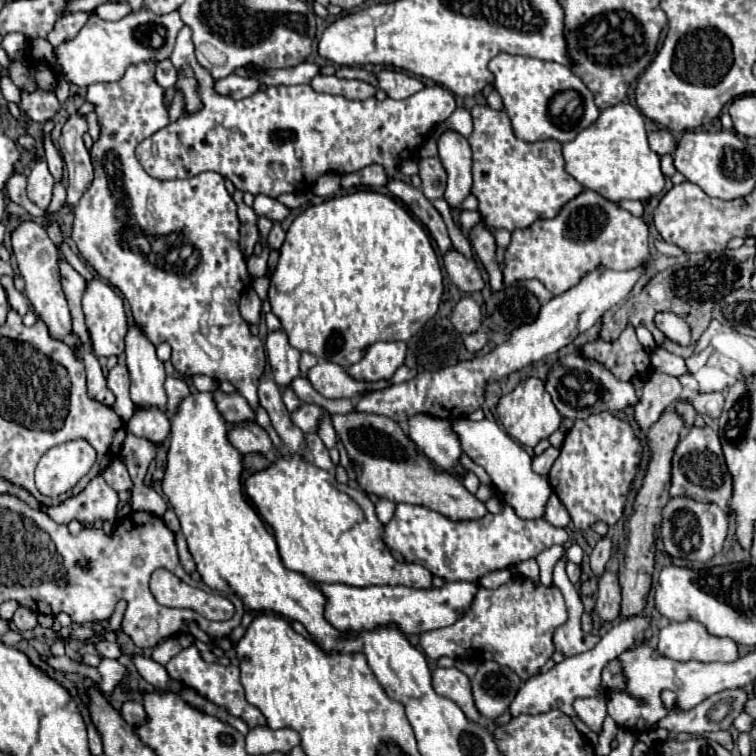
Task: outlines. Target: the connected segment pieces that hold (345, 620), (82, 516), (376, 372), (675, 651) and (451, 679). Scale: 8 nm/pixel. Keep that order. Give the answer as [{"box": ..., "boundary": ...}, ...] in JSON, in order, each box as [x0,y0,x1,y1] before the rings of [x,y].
[{"box":[320,581,478,633],"boundary":[[[446,581],[442,587],[414,589],[404,585],[380,585],[380,587],[350,587],[350,585],[320,585],[326,595],[326,619],[340,631],[368,631],[378,625],[398,623],[400,629],[408,633],[424,633],[430,629],[446,627],[458,621],[474,593],[478,591],[476,581]]]},{"box":[44,475,118,525],"boundary":[[[102,475],[94,477],[80,495],[66,499],[58,507],[44,507],[46,515],[64,525],[74,519],[82,525],[92,525],[94,521],[114,521],[116,511],[118,493],[102,479]]]},{"box":[346,341,406,381],"boundary":[[[378,341],[368,347],[366,355],[350,365],[346,371],[356,381],[380,381],[390,379],[394,371],[404,363],[406,343],[402,341]]]},{"box":[656,621,740,663],"boundary":[[[680,621],[668,623],[660,629],[656,651],[662,657],[674,661],[722,661],[730,663],[740,657],[738,645],[728,637],[714,637],[698,621]]]},{"box":[432,667,480,721],"boundary":[[[456,667],[450,669],[436,669],[432,673],[432,685],[434,691],[442,697],[452,699],[470,721],[478,721],[480,713],[476,711],[474,699],[472,699],[472,689],[470,689],[470,679],[458,671]]]}]

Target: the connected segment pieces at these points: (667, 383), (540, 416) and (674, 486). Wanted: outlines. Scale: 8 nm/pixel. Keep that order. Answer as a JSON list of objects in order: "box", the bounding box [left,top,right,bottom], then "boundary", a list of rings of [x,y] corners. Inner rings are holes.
[{"box":[634,373,682,431],"boundary":[[[654,373],[642,387],[640,403],[634,407],[634,419],[642,431],[658,421],[664,409],[682,395],[682,385],[676,377]]]},{"box":[496,377,562,447],"boundary":[[[538,377],[522,379],[510,393],[500,397],[496,411],[498,411],[498,419],[500,419],[502,427],[506,429],[506,433],[528,447],[536,447],[538,441],[548,439],[554,431],[558,431],[558,427],[562,423],[562,415],[554,407],[550,393],[546,393],[544,381]]]},{"box":[670,425,732,511],"boundary":[[[704,425],[692,427],[684,439],[674,449],[672,457],[672,481],[670,481],[670,495],[688,495],[696,501],[704,503],[718,503],[724,511],[728,511],[728,501],[732,497],[732,477],[726,469],[724,455],[720,449],[718,433]]]}]

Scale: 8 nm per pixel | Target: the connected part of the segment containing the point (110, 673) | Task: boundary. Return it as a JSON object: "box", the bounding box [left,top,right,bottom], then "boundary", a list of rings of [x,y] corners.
{"box":[98,657,126,691],"boundary":[[[102,657],[100,665],[98,665],[98,673],[102,677],[101,687],[103,691],[112,691],[118,685],[118,681],[126,675],[126,669],[118,661]]]}

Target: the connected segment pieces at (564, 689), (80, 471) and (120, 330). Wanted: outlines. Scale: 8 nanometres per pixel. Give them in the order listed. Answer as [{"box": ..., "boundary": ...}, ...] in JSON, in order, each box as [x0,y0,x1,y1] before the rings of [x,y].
[{"box":[510,617,650,745],"boundary":[[[630,617],[630,619],[622,619],[618,625],[612,627],[612,631],[608,631],[600,643],[586,651],[586,653],[580,653],[580,655],[574,655],[574,657],[568,657],[564,659],[562,663],[554,665],[548,673],[542,673],[542,675],[536,675],[536,677],[530,677],[518,691],[516,699],[512,701],[510,705],[510,713],[512,717],[518,717],[522,713],[546,713],[546,711],[552,711],[552,709],[560,709],[562,713],[570,715],[576,723],[576,727],[580,729],[580,733],[592,743],[596,745],[598,743],[598,735],[592,733],[574,713],[572,709],[572,701],[578,699],[578,697],[604,697],[604,689],[600,685],[600,673],[604,669],[604,665],[612,659],[616,659],[618,655],[622,655],[626,649],[630,649],[630,645],[634,643],[636,637],[640,637],[644,633],[644,629],[650,625],[650,619],[644,619],[644,617]]]},{"box":[36,441,96,497],"boundary":[[[70,441],[70,443],[64,443],[64,445],[58,445],[54,449],[50,449],[48,453],[42,455],[42,459],[38,461],[38,467],[36,467],[36,487],[42,495],[46,497],[58,497],[66,491],[70,491],[78,481],[72,481],[72,475],[80,475],[84,477],[90,467],[94,465],[94,459],[96,459],[96,451],[92,449],[92,445],[88,441]]]},{"box":[82,279,128,357],"boundary":[[[100,279],[88,281],[84,297],[82,297],[82,309],[84,309],[84,315],[86,315],[86,327],[88,327],[88,333],[90,333],[94,355],[96,357],[122,355],[124,353],[124,335],[126,335],[126,329],[128,329],[128,319],[126,319],[122,299],[116,295],[116,291]]]}]

